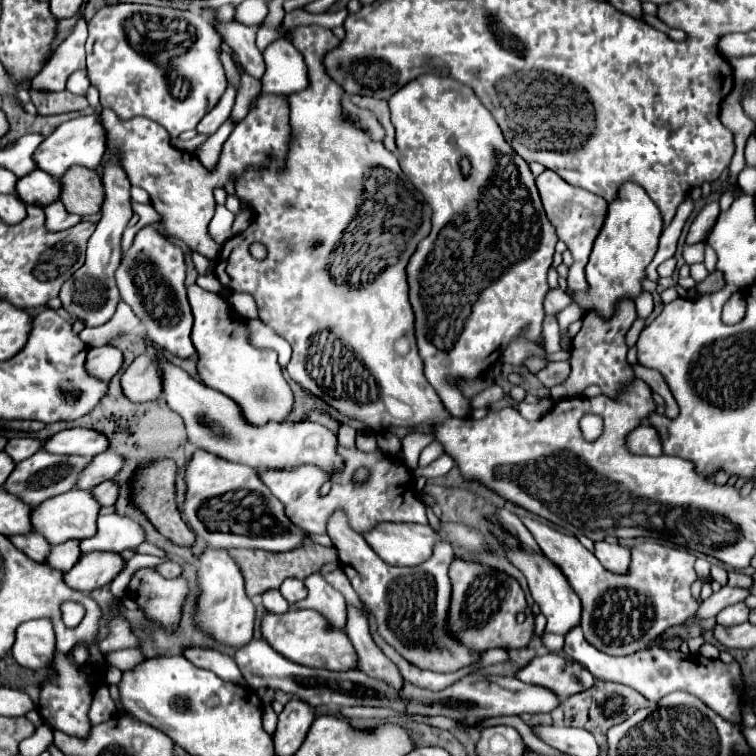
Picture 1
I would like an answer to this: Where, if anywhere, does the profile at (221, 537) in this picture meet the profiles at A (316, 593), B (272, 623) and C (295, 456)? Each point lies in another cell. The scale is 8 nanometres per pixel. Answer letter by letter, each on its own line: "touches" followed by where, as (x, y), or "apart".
A: apart
B: apart
C: touches (230, 461)

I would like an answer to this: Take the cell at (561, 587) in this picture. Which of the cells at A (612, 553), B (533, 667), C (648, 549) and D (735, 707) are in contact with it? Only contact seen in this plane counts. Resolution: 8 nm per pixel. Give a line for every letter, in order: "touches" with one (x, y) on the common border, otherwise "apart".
A: apart
B: apart
C: touches (568, 583)
D: touches (571, 629)

